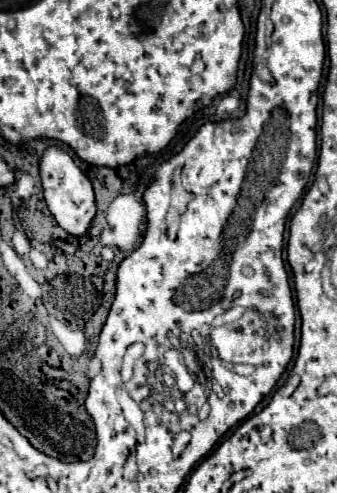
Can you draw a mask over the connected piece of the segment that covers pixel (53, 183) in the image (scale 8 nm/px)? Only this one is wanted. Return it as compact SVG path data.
M50 146L44 150L40 156L40 180L42 180L42 192L44 192L44 202L58 222L66 232L74 236L84 236L90 228L90 222L96 214L96 204L94 204L94 190L90 180L84 176L84 172L76 166L72 156L64 152L58 146Z

